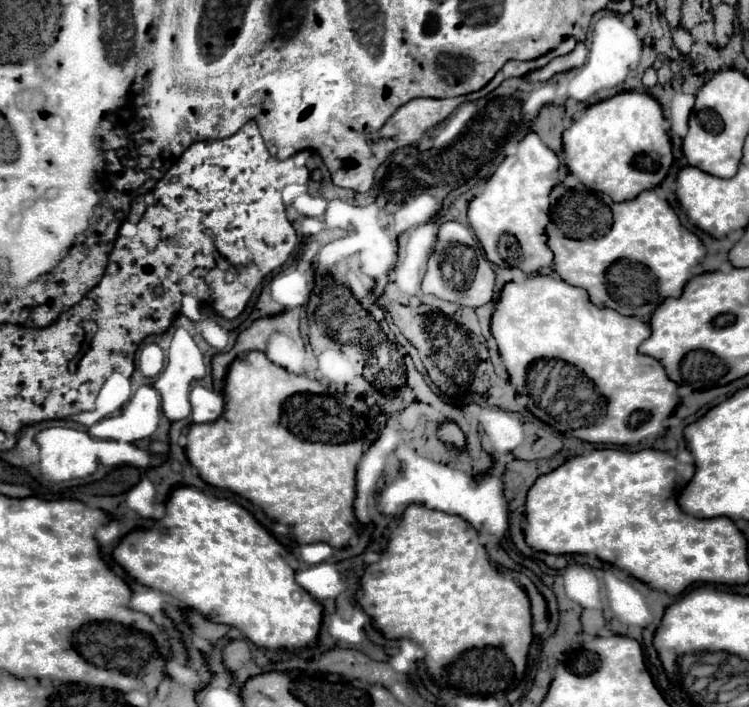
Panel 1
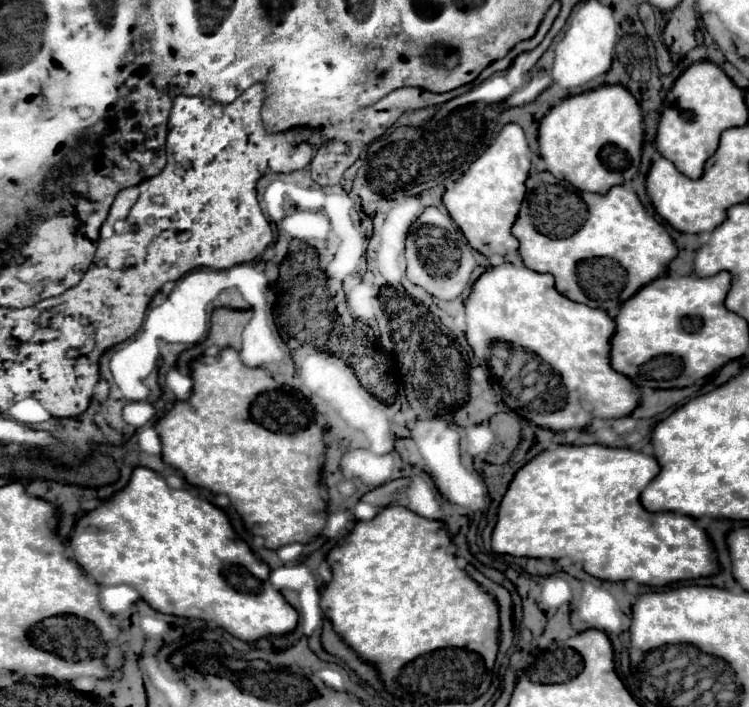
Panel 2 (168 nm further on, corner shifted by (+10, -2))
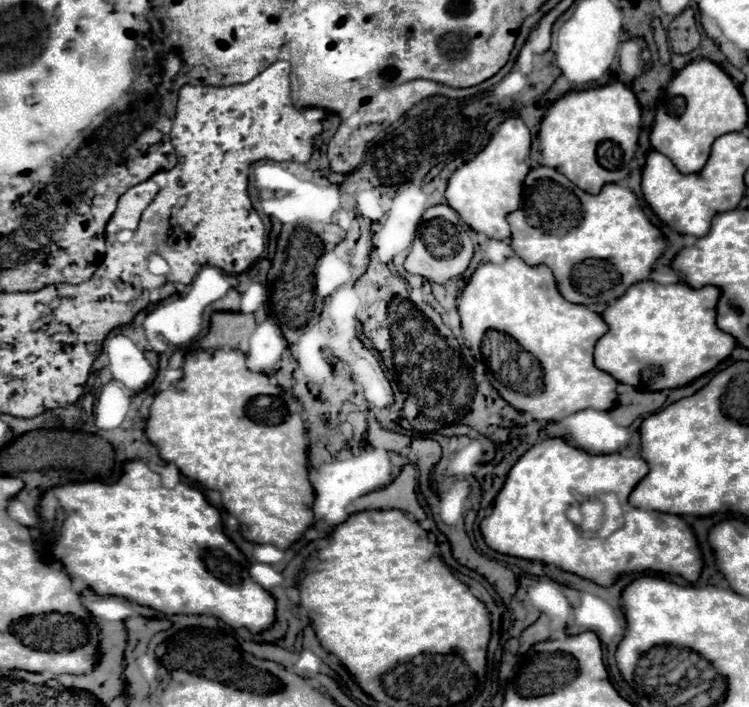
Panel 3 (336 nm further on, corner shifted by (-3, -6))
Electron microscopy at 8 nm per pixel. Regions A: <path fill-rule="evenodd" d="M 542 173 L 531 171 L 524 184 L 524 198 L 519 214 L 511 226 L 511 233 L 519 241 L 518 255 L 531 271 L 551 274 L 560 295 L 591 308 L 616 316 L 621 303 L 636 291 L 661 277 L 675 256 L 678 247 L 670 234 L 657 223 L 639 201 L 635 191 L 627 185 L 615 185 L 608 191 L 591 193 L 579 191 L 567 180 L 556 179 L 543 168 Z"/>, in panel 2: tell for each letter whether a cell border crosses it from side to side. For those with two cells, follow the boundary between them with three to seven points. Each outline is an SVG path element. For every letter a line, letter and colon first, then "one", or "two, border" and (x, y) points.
A: one

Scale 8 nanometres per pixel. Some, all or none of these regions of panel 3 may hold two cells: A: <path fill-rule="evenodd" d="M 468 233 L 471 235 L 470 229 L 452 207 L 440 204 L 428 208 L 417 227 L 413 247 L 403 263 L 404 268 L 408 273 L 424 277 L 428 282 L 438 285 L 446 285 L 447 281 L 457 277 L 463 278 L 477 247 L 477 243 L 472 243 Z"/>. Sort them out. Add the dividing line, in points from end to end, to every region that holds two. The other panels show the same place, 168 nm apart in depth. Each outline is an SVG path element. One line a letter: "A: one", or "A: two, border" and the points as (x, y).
A: one

